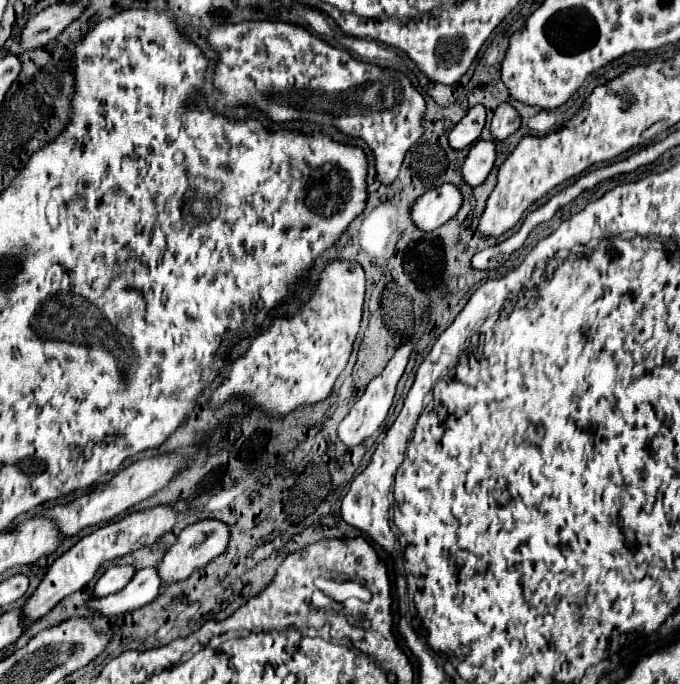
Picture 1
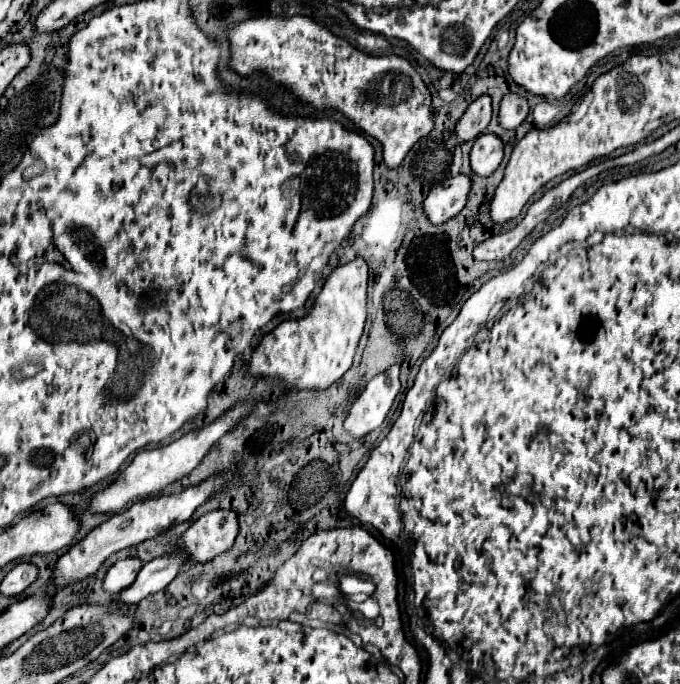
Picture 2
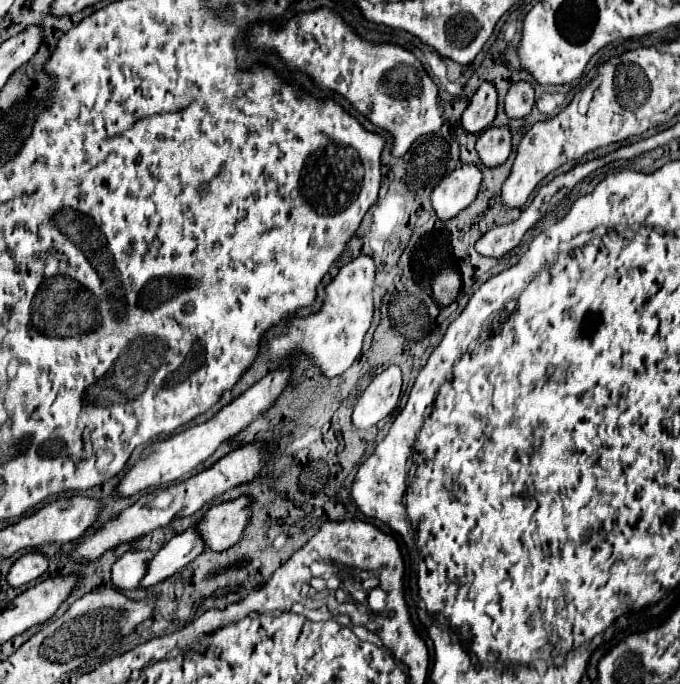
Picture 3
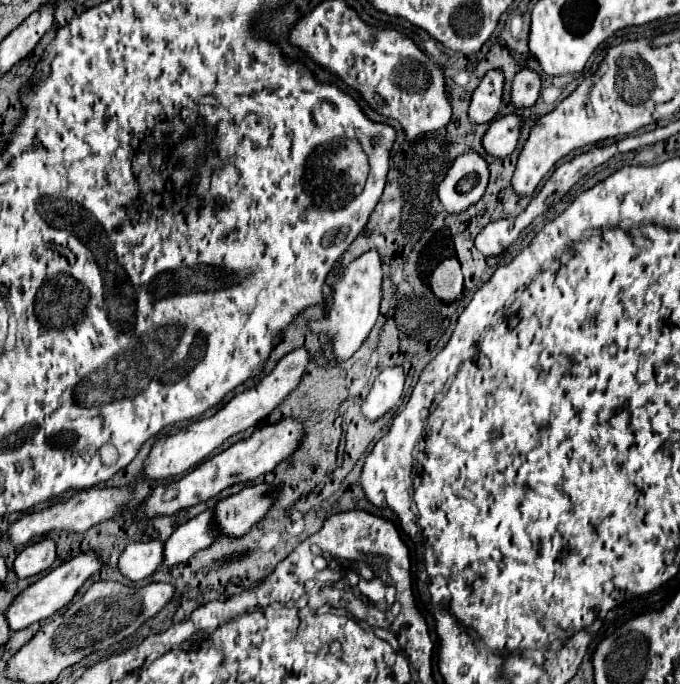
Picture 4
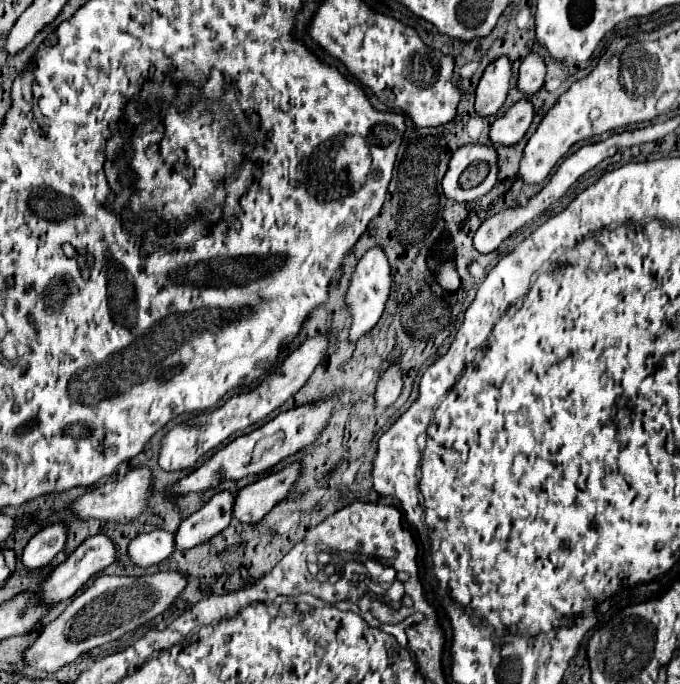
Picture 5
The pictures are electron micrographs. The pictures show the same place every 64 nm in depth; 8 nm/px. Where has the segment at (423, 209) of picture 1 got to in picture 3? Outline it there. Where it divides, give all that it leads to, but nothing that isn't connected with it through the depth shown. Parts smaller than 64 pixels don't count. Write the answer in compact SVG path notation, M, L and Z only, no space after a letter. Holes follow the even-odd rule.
M464 164L442 178L430 196L432 210L438 220L450 220L460 214L468 204L474 202L482 172L476 164Z

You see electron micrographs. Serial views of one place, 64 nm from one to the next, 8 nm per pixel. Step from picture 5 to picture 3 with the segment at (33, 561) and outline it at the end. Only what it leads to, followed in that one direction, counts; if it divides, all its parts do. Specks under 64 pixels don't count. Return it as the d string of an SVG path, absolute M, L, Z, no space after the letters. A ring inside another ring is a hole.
M28 552L24 554L20 560L14 562L14 566L10 568L8 576L6 576L6 584L10 588L20 588L24 584L34 582L38 576L42 576L48 568L48 560L38 554L38 552Z

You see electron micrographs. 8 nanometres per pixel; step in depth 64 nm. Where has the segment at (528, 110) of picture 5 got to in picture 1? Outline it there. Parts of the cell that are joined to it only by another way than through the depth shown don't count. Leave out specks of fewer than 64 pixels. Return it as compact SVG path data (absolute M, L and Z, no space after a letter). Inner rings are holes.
M478 140L472 148L470 148L470 154L466 156L462 168L460 168L460 176L462 176L462 182L470 188L476 188L480 186L486 176L490 174L492 166L494 166L494 160L496 160L496 144L492 140Z

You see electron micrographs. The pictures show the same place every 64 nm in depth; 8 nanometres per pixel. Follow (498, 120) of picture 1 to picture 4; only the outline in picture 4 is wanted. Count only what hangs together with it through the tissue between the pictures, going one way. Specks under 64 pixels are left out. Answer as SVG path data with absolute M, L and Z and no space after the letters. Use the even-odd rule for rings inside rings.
M520 70L512 82L510 90L510 104L514 110L524 110L534 106L540 94L540 76L532 70Z

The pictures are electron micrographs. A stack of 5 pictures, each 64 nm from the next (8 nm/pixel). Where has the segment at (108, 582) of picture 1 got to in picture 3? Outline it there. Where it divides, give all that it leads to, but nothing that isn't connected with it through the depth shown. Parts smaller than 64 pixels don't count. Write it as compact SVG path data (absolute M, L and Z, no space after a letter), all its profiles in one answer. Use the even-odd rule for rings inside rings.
M130 550L126 552L120 560L116 560L116 564L112 566L112 586L120 592L132 590L138 586L138 582L142 580L148 560L152 560L152 552L140 552L140 550Z

